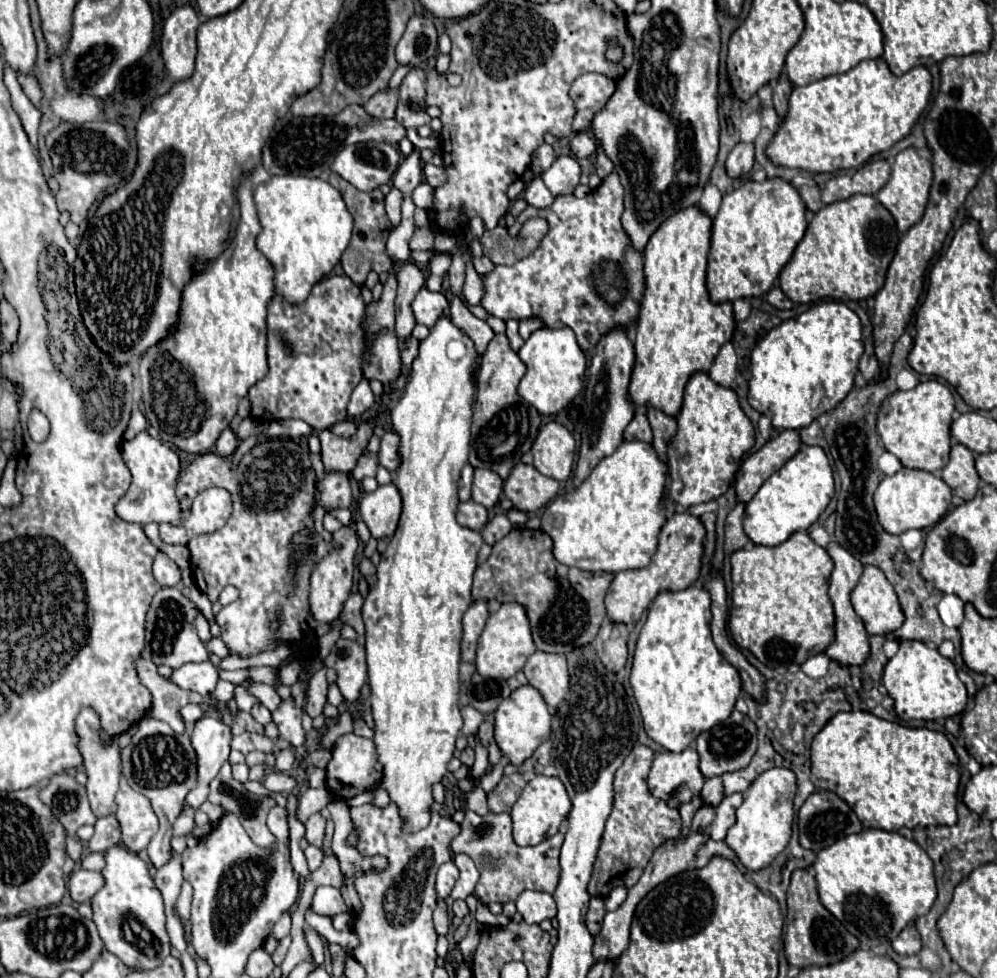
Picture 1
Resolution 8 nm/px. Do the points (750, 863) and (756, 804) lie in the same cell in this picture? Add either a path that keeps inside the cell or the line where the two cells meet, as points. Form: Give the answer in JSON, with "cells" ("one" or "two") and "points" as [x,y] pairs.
{"cells":"one","points":[[749,863],[748,846]]}

